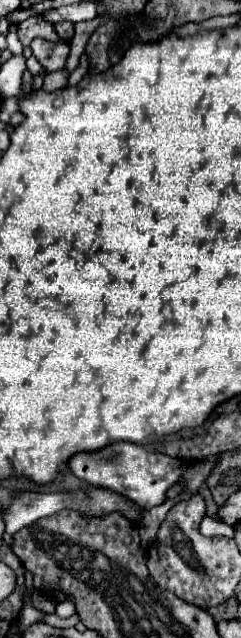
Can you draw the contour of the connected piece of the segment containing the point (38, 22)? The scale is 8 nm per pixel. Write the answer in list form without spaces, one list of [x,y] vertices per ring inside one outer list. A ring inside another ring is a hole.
[[[30,16],[24,22],[20,22],[18,38],[20,38],[20,42],[24,46],[28,46],[32,42],[32,38],[36,38],[36,36],[46,38],[50,42],[60,42],[60,38],[58,38],[58,34],[54,30],[54,24],[46,22],[42,16]]]

